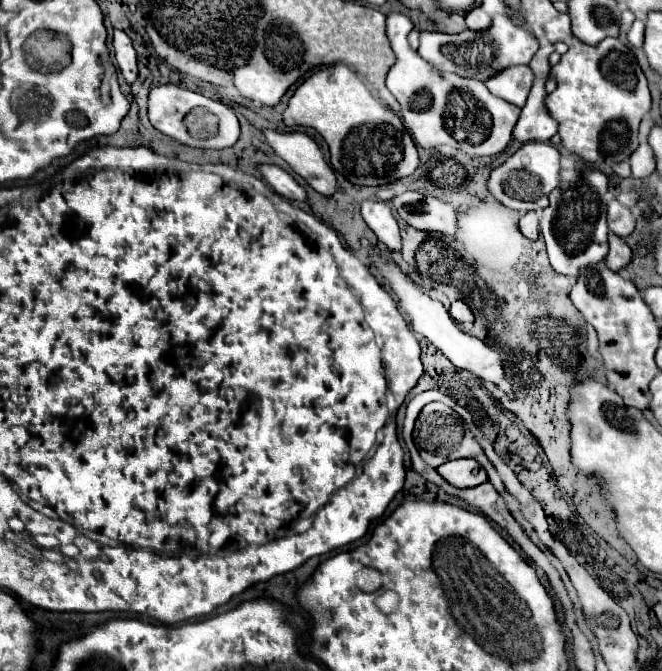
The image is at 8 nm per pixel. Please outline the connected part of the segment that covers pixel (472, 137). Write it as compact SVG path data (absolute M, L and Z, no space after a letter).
M387 15L387 37L397 55L397 63L387 75L387 89L401 103L401 119L411 131L413 141L423 149L449 145L469 155L501 153L511 141L511 133L521 109L495 97L485 83L463 79L431 67L417 51L409 47L407 35L411 29L413 21L407 15Z

